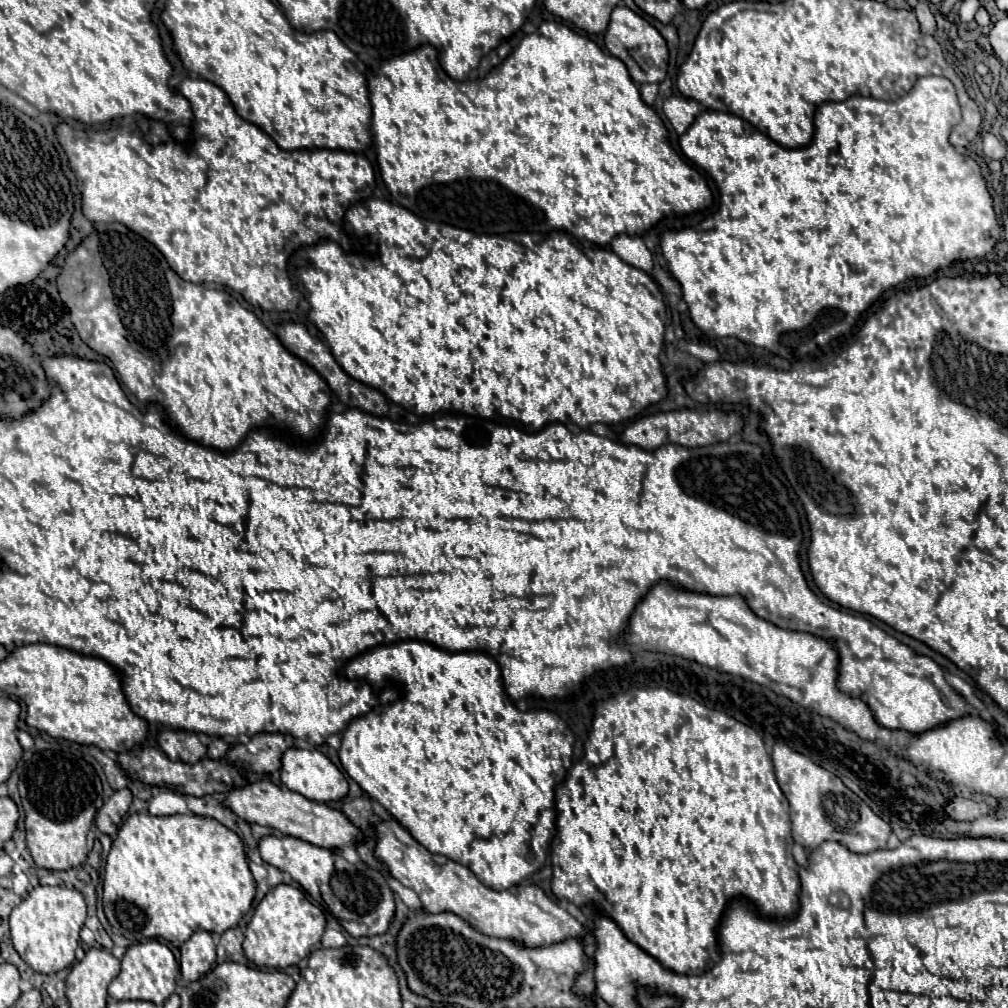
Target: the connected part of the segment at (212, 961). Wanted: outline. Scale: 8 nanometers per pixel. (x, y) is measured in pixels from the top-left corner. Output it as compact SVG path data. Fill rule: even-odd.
M196 931L180 947L180 973L186 981L196 981L216 965L216 945L208 931Z

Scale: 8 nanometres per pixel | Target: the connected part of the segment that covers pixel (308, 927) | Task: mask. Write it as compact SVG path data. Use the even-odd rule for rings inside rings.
M276 885L258 903L246 931L244 931L244 955L258 967L290 967L298 965L310 955L312 945L320 943L326 919L324 913L312 905L306 895L290 885Z

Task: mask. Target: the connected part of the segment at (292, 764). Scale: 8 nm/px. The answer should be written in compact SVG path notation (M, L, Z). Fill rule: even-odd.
M286 749L282 755L282 767L280 767L282 783L296 793L302 793L306 799L328 803L338 801L348 793L348 781L340 773L340 769L318 749Z

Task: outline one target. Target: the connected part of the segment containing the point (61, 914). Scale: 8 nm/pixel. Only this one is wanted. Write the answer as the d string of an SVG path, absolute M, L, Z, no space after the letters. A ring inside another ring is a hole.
M38 885L28 897L10 913L10 937L18 955L36 971L36 973L56 973L70 967L76 957L78 933L86 919L86 901L80 891L58 885Z

